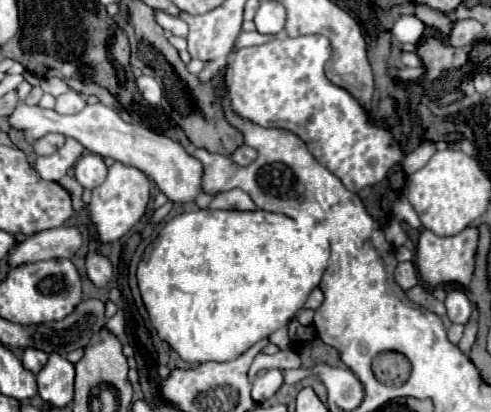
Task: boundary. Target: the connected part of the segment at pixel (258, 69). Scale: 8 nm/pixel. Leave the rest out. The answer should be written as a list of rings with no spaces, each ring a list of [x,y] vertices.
[[[310,35],[310,37],[282,37],[272,39],[258,47],[240,49],[230,63],[226,87],[228,87],[228,99],[232,111],[244,119],[252,121],[260,127],[274,127],[284,129],[294,135],[298,135],[308,149],[314,153],[314,157],[324,163],[350,191],[360,191],[368,185],[376,185],[384,179],[386,167],[382,161],[382,143],[378,133],[390,133],[382,127],[374,127],[370,121],[370,115],[354,101],[350,93],[344,89],[332,85],[324,75],[324,65],[330,59],[330,41],[322,35]]]

